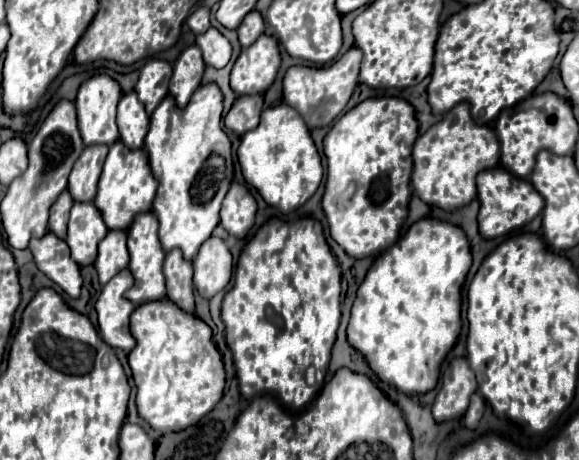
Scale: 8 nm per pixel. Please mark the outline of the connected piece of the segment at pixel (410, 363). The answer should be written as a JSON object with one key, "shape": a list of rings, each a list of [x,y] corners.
{"shape":[[[435,218],[415,222],[403,238],[373,262],[357,290],[347,336],[349,344],[363,354],[371,370],[383,382],[409,396],[425,394],[437,386],[441,364],[461,334],[461,288],[471,264],[471,246],[465,230]]]}

